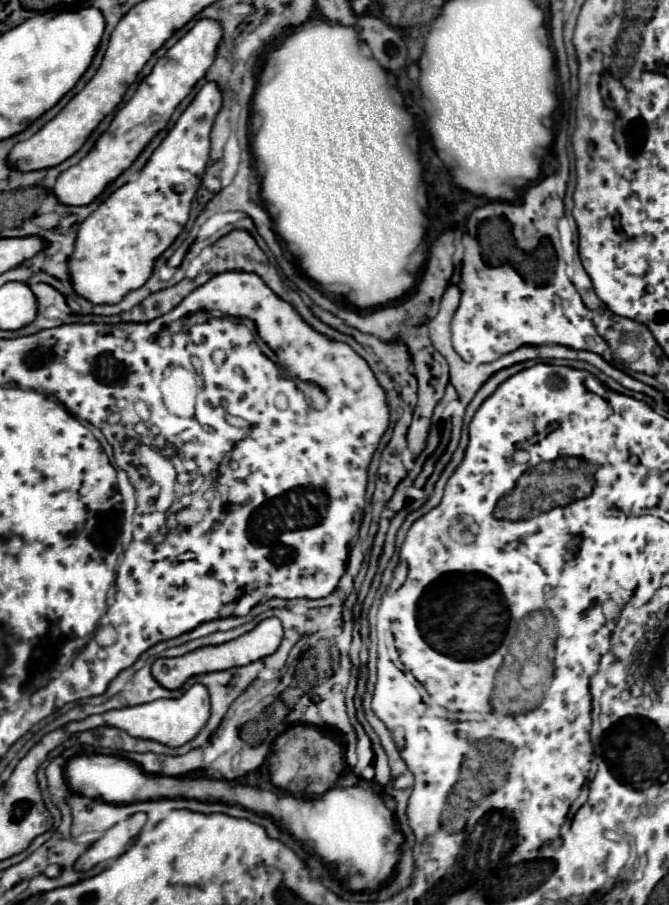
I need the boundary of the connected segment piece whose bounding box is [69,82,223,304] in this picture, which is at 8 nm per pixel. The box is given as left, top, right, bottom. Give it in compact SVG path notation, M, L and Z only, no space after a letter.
M207 82L195 100L187 106L187 110L181 114L177 124L169 130L167 138L161 142L161 146L151 154L149 162L141 170L141 174L127 182L125 186L117 188L81 226L75 242L75 250L69 256L69 274L73 288L79 296L93 304L117 304L125 294L141 288L149 276L153 274L155 260L173 244L173 240L183 230L187 218L191 200L199 188L201 178L205 176L205 166L209 162L209 134L213 128L213 122L223 106L223 94L217 86L217 82Z

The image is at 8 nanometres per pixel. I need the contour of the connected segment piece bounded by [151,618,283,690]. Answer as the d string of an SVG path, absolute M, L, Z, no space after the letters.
M267 618L263 622L259 622L251 632L235 638L235 640L229 640L229 642L223 642L223 644L215 644L215 646L203 646L203 648L197 648L193 652L187 652L179 658L157 658L153 662L153 678L167 690L177 690L185 684L187 678L195 676L195 674L205 674L205 672L217 672L217 670L227 670L227 668L233 668L233 666L245 666L245 664L251 664L255 660L261 660L269 654L273 654L279 644L283 640L283 626L281 626L281 620L279 618Z

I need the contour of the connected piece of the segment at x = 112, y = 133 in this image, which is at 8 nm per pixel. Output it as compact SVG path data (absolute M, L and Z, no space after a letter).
M201 18L163 58L157 60L153 72L139 84L135 96L115 114L111 126L99 138L95 148L79 164L59 174L53 192L61 204L67 206L91 204L119 174L123 174L137 160L137 156L145 150L145 146L167 126L177 104L211 68L217 56L217 48L223 42L223 34L225 30L219 20Z

